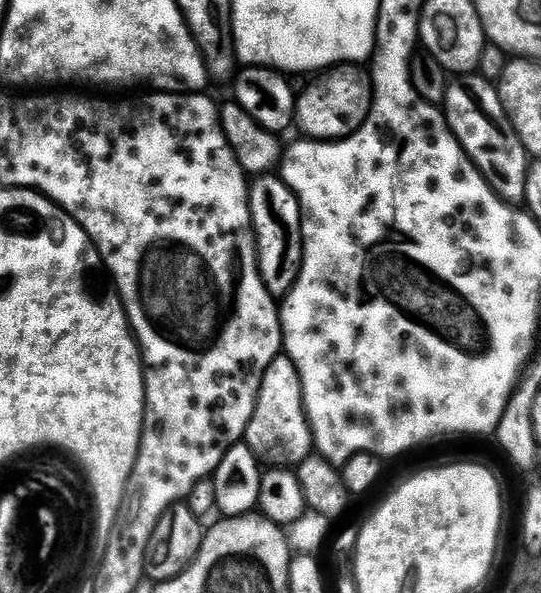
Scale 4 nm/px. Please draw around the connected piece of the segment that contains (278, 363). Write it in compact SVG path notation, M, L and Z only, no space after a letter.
M288 357L276 358L268 365L244 442L259 461L270 467L294 469L312 454L314 434L310 432L310 420L306 417L302 378Z

